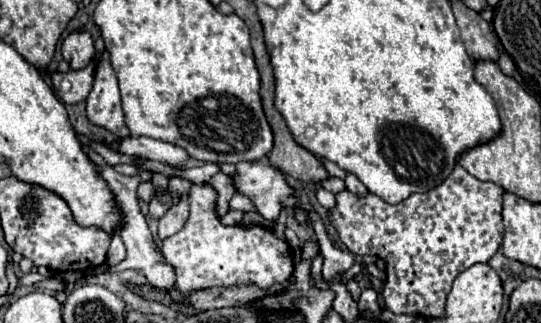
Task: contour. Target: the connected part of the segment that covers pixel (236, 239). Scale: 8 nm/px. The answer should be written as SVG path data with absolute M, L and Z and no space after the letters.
M208 184L192 186L190 190L190 218L180 232L164 240L162 254L174 266L178 282L170 292L174 302L184 302L184 294L210 286L258 284L260 288L284 282L292 272L292 252L286 240L274 236L262 226L222 226L214 214L216 192Z

